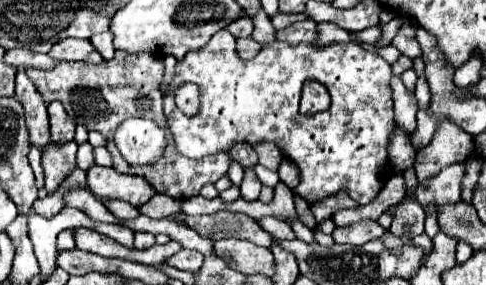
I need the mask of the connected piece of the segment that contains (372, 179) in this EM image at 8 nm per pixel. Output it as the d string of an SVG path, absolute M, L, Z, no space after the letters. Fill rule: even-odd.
M219 30L207 46L199 50L189 50L175 66L175 76L169 90L163 94L163 112L169 130L175 140L179 154L187 158L203 158L215 152L227 152L235 142L273 142L279 146L281 154L297 164L301 172L301 184L295 192L307 202L317 202L327 196L347 190L347 194L357 204L369 204L375 200L377 192L383 188L383 170L387 168L387 140L393 120L393 98L391 98L391 66L373 52L363 50L359 44L333 44L327 48L313 48L311 44L291 46L287 42L267 44L253 60L241 60L235 50L235 38L229 30ZM305 78L319 80L331 98L331 108L317 114L299 114L299 96ZM185 82L195 82L199 86L199 112L195 116L185 116L173 102L173 92Z

